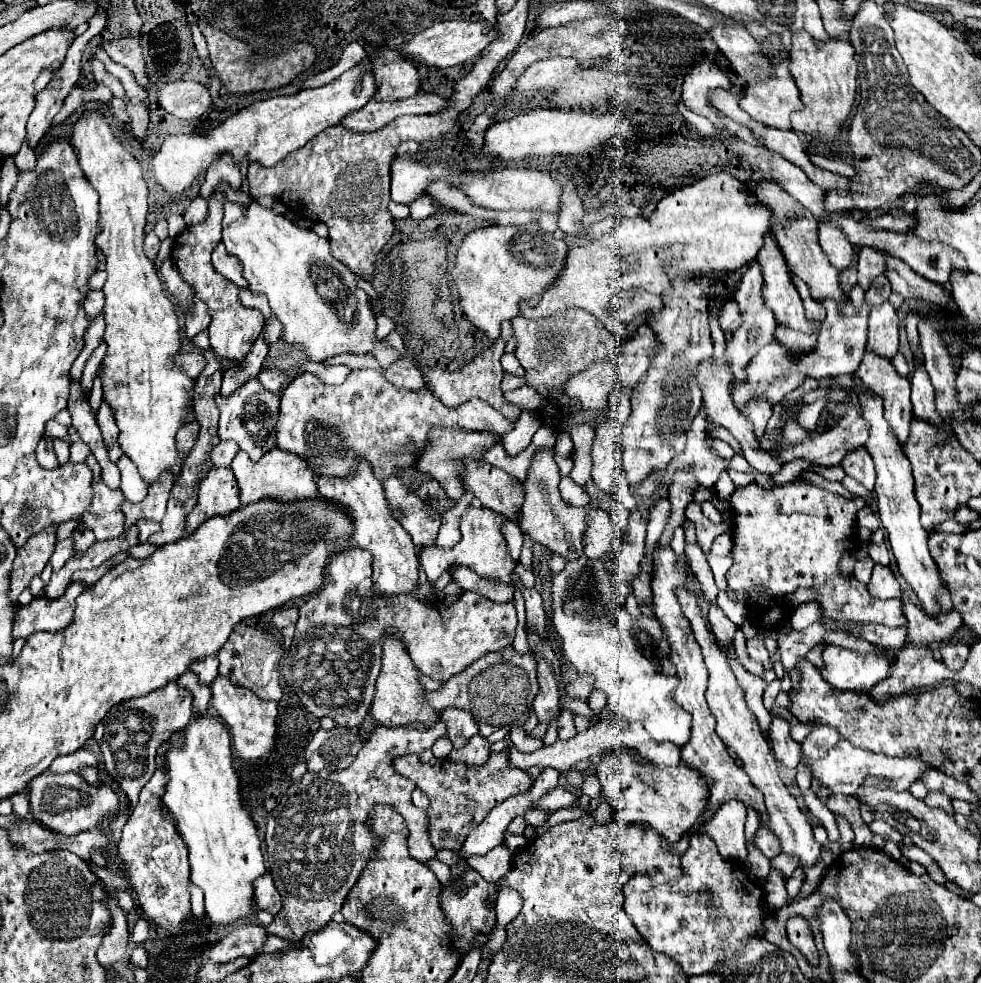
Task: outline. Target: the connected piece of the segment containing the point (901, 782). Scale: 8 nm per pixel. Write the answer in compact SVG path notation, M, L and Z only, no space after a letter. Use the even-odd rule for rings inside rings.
M839 740L837 746L831 748L825 758L811 760L811 758L807 758L807 756L801 756L801 762L809 764L811 770L813 770L813 776L819 778L821 784L827 786L831 792L847 794L847 796L857 796L857 788L859 788L859 786L865 782L865 778L869 778L869 776L883 778L883 780L889 782L889 786L893 786L893 790L903 792L903 790L909 790L909 786L911 786L913 782L917 782L925 772L937 768L937 766L927 764L921 756L889 758L889 756L885 756L885 754L875 754L875 752L857 748L857 746L853 746L851 742L847 742L847 740Z

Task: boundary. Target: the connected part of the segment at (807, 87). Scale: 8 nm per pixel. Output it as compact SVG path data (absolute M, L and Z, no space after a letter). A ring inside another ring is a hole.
M801 30L793 38L795 42L791 52L791 78L799 88L803 110L793 114L791 122L797 132L815 136L819 142L823 142L829 154L835 154L833 144L847 116L851 114L857 92L857 62L853 58L855 50L849 42L843 42L847 38L849 36L845 34L839 38L829 38L827 42L815 42L815 38Z

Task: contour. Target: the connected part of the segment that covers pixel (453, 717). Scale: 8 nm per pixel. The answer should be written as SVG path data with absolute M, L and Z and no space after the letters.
M447 708L441 716L447 726L447 736L453 742L453 748L463 748L471 736L479 734L479 724L475 724L467 710Z

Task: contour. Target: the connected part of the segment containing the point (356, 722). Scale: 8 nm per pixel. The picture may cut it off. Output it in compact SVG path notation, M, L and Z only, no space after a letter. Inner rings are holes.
M351 548L339 556L333 556L325 570L323 586L301 606L297 620L297 632L291 644L291 650L281 660L281 676L287 686L301 698L303 706L317 718L329 716L335 726L357 728L363 724L371 710L371 700L375 692L375 680L381 668L383 638L389 634L387 628L395 628L395 638L401 638L415 667L425 676L447 681L450 677L463 672L477 658L489 652L499 652L505 646L513 644L517 628L517 612L513 602L493 602L477 592L463 592L453 604L425 604L411 596L375 596L373 590L373 560L371 554L363 548Z

